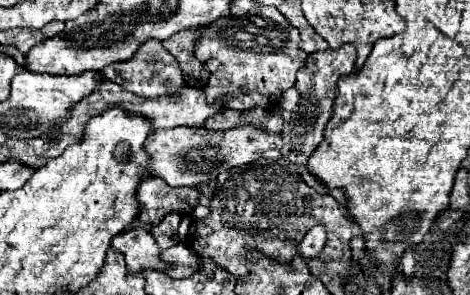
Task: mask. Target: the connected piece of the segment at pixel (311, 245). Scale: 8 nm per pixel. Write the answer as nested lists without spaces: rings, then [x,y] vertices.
[[[313,226],[311,232],[305,234],[305,238],[299,242],[297,252],[301,252],[305,258],[317,258],[327,242],[327,232],[323,226]]]

